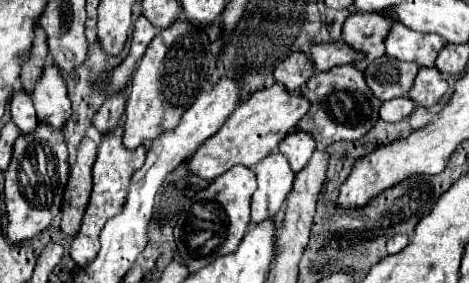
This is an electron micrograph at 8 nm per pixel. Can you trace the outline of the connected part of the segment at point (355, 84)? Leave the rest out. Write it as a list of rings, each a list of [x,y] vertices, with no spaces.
[[[351,64],[335,66],[327,72],[315,74],[305,84],[305,90],[301,92],[301,96],[311,102],[311,108],[307,110],[307,114],[299,120],[295,128],[299,132],[313,136],[315,142],[321,146],[329,146],[337,140],[357,140],[365,136],[379,118],[381,100],[377,100],[371,94],[363,74],[355,70]]]

